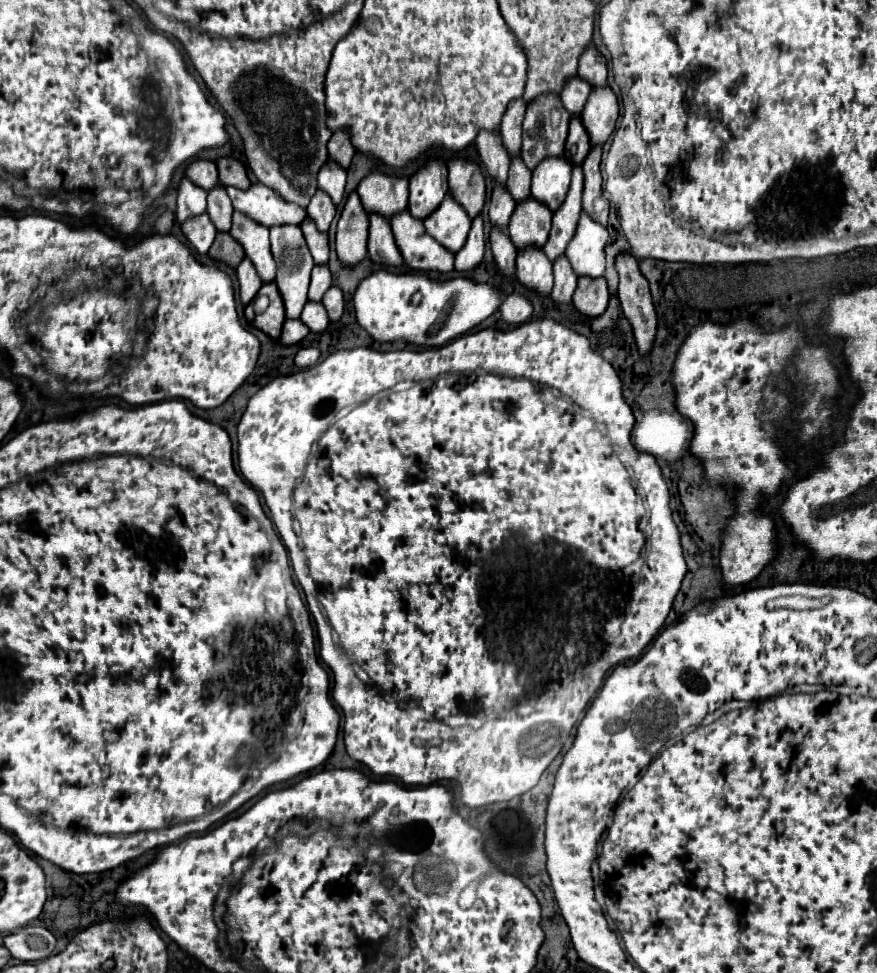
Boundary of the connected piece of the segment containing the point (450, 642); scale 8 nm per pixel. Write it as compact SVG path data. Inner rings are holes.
M532 320L512 330L486 328L422 352L376 352L370 348L340 350L312 368L274 378L250 398L238 424L238 468L242 476L262 492L264 502L272 512L272 520L288 548L296 581L304 588L308 611L316 622L320 658L334 674L332 698L344 714L344 744L350 758L370 768L376 776L394 776L408 786L430 786L452 780L460 786L460 800L468 808L512 800L536 786L542 772L560 754L564 742L597 696L606 672L624 660L638 658L660 630L686 574L680 533L668 506L668 486L662 474L656 472L654 460L632 446L630 432L634 422L632 408L624 402L622 384L612 364L590 348L586 336L576 334L554 320ZM398 385L404 392L381 392ZM403 455L415 458L420 464L408 464ZM618 457L632 468L632 478ZM358 678L367 684L372 678L378 688L366 686ZM468 704L490 709L477 708L469 714L460 712L462 708L468 708ZM450 714L456 714L451 716L458 720L446 722L445 719L447 726L439 728L442 736L434 740L433 725L438 722L433 722L433 718L450 718ZM400 748L406 748L406 752L400 752L400 758L390 758L390 750L394 754L394 750Z

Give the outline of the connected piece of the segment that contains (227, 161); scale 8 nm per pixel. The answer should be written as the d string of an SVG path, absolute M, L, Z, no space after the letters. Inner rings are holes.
M220 158L216 162L216 166L220 172L220 184L222 186L236 186L240 190L246 190L250 186L246 168L236 158Z

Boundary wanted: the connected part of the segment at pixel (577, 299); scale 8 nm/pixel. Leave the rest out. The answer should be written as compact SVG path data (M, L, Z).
M580 278L574 292L574 306L588 318L600 316L608 306L608 286L604 278Z

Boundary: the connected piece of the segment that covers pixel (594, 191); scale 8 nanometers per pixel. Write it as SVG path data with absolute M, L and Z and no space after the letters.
M594 146L582 164L584 170L584 194L582 210L598 224L608 224L608 202L602 198L602 176L600 176L600 154L602 148Z

